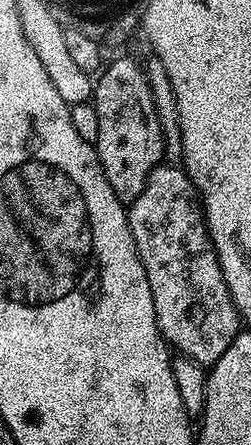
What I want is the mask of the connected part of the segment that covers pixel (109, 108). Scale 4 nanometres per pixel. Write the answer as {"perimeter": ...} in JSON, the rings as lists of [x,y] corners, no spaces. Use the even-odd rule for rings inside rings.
{"perimeter":[[[130,58],[107,61],[94,82],[92,105],[100,123],[100,136],[96,143],[98,159],[123,204],[129,204],[144,192],[144,184],[155,168],[163,165],[162,153],[166,142],[162,139],[162,122],[158,119],[158,106],[154,103],[154,90],[150,87],[147,71]]]}

